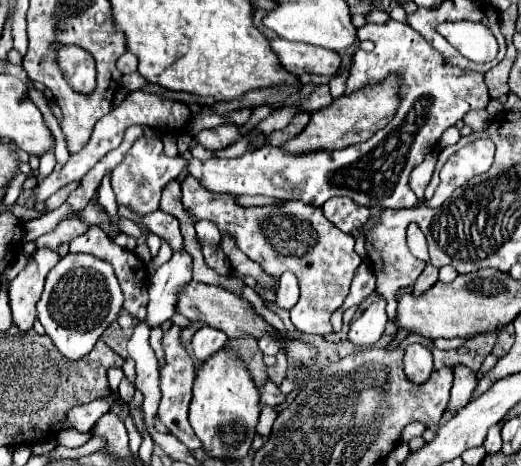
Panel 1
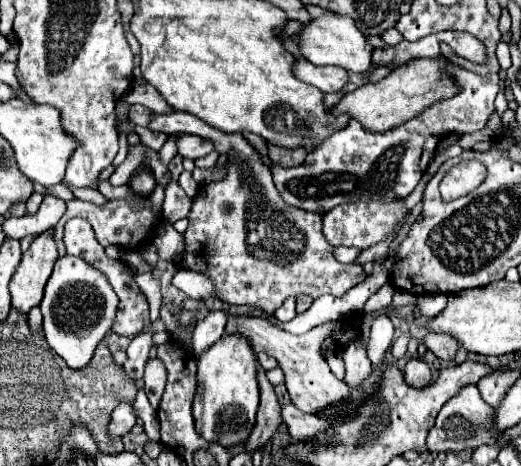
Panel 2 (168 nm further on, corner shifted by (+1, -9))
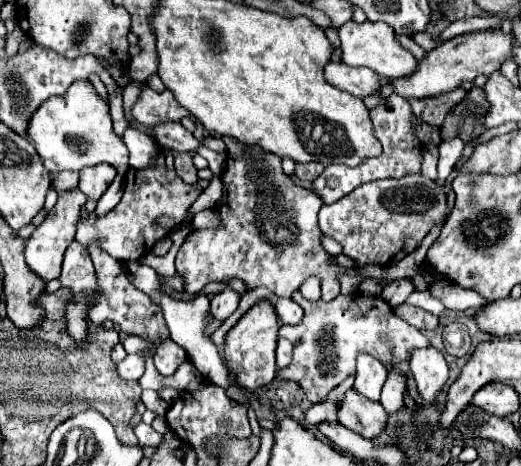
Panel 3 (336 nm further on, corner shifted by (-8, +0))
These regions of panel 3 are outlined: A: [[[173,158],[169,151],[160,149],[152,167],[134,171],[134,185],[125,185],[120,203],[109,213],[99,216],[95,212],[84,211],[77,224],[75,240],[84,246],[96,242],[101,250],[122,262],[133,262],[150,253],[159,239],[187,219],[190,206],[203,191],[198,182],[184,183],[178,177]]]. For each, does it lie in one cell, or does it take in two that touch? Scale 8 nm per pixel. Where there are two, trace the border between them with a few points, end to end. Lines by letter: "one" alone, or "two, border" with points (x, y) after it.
A: one

